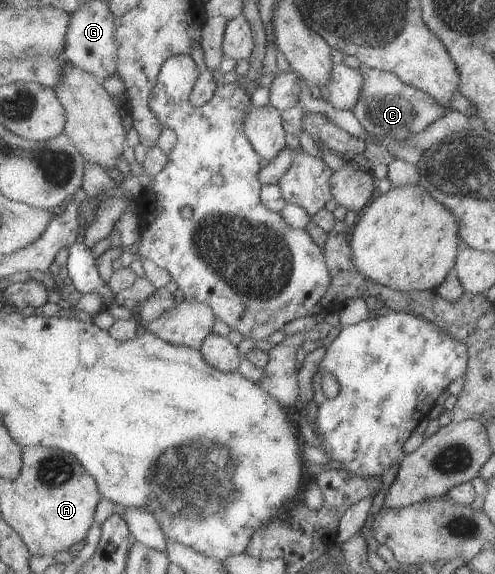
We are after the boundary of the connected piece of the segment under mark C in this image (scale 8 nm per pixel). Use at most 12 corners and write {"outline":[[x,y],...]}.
{"outline":[[363,63],[351,111],[368,134],[403,141],[447,112],[395,73]]}

